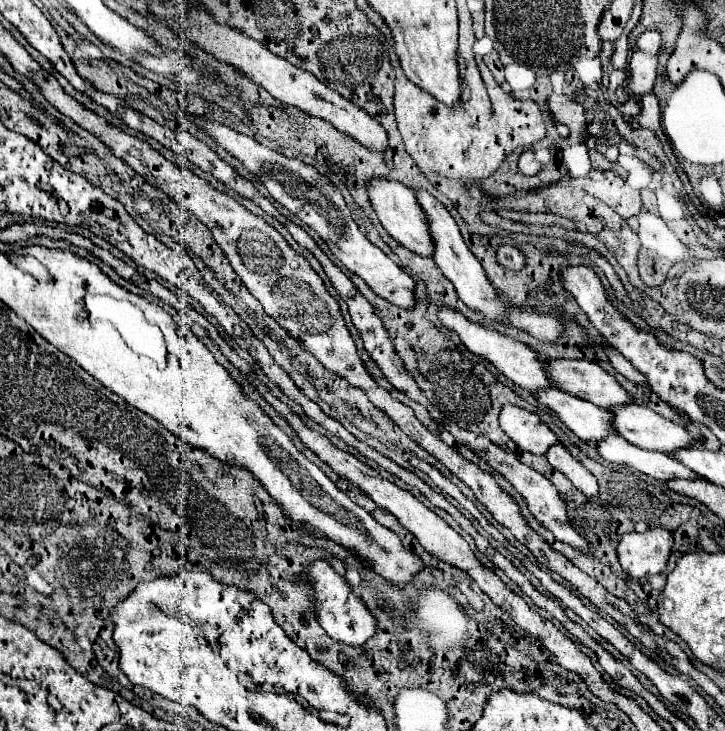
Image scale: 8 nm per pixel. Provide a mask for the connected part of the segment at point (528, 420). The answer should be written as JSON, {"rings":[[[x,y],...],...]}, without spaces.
{"rings":[[[506,404],[500,412],[500,428],[518,444],[520,450],[532,454],[546,454],[550,446],[558,444],[558,436],[534,414],[524,408]]]}

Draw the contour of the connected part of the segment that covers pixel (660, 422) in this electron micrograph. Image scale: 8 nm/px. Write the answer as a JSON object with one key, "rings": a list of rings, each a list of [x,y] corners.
{"rings":[[[632,404],[624,408],[614,408],[612,414],[618,434],[644,450],[674,454],[700,446],[700,442],[694,440],[684,426],[662,418],[646,406]]]}

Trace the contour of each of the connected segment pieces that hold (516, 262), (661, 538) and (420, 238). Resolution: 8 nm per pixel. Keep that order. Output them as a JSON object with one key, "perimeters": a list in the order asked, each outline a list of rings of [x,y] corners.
{"perimeters":[[[[502,244],[496,250],[496,260],[502,268],[506,270],[522,270],[526,266],[526,256],[524,252],[520,252],[518,248],[510,246],[510,244]]],[[[648,528],[644,534],[628,532],[618,544],[618,558],[628,578],[646,582],[648,576],[662,574],[672,554],[672,532]]],[[[372,180],[368,184],[368,190],[370,190],[372,206],[374,206],[382,226],[386,228],[386,232],[404,248],[408,248],[424,258],[434,258],[436,246],[434,246],[434,238],[430,234],[430,222],[426,218],[422,206],[418,204],[414,192],[398,182],[388,182],[388,180]]]]}

